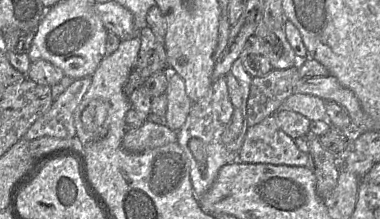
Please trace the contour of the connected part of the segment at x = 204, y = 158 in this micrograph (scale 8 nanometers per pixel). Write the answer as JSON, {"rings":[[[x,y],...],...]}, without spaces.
{"rings":[[[239,58],[234,61],[229,72],[236,77],[242,89],[242,101],[238,109],[243,116],[243,125],[238,137],[228,144],[222,141],[222,134],[235,110],[229,98],[225,76],[214,81],[206,95],[192,104],[184,124],[177,131],[177,143],[187,158],[193,192],[198,199],[210,189],[222,166],[237,161],[249,128],[246,121],[246,108],[253,78],[246,72]]]}

